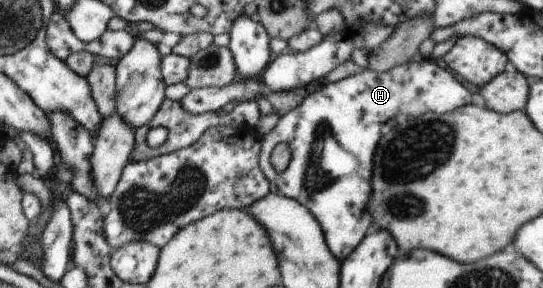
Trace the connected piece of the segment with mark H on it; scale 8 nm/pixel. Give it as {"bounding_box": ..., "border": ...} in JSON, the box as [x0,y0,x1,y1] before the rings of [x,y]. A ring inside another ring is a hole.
{"bounding_box":[260,57,476,262],"border":[[[416,57],[401,65],[395,65],[387,72],[360,69],[351,76],[325,83],[319,90],[308,94],[297,108],[278,118],[271,131],[261,137],[260,168],[264,176],[273,181],[279,193],[299,201],[312,213],[323,230],[324,242],[329,252],[339,262],[343,262],[359,246],[363,236],[371,228],[369,224],[372,218],[365,210],[365,202],[371,192],[371,156],[381,136],[381,126],[399,112],[405,112],[405,118],[421,116],[426,112],[447,114],[475,100],[476,95],[468,85],[450,69],[440,68],[435,60],[430,58]],[[341,150],[353,158],[347,160]]]}

